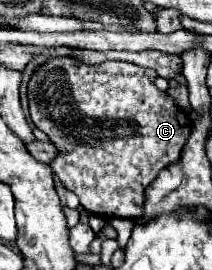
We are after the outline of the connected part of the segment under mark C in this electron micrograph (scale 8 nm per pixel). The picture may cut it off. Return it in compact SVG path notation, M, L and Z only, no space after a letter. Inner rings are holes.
M63 56L39 66L29 82L31 120L57 148L57 160L49 166L63 186L77 194L81 206L91 214L103 218L139 218L143 214L145 188L163 168L179 162L181 158L181 150L191 134L191 120L167 92L155 86L155 78L155 70L127 62L85 66L69 56Z

